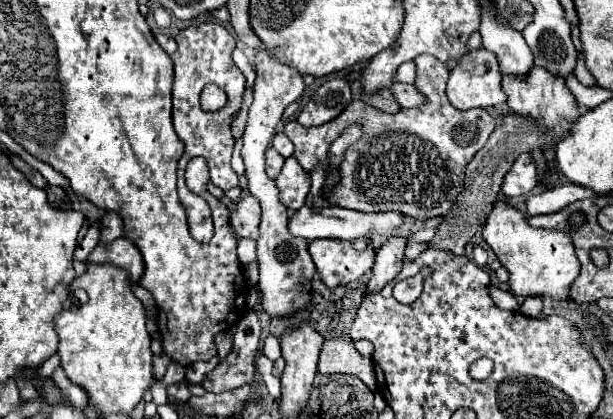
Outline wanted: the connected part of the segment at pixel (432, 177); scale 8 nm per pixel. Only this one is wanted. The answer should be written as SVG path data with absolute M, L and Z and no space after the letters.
M431 55L413 59L417 67L415 89L425 97L425 103L397 113L383 113L377 107L353 99L347 109L321 127L303 127L297 121L287 121L283 133L295 145L295 159L305 171L323 167L329 173L329 147L343 135L347 125L361 125L363 135L347 151L339 165L339 183L327 187L329 205L353 211L399 211L415 219L443 217L463 189L465 165L487 143L495 129L495 117L487 109L455 109L445 97L445 79L449 69Z

